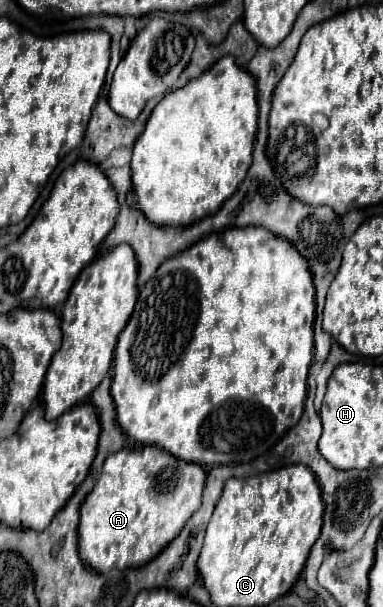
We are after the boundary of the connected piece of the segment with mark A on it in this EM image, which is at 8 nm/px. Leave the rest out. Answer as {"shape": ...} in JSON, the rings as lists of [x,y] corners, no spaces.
{"shape":[[[130,446],[114,452],[106,458],[102,474],[80,506],[78,544],[82,562],[100,574],[108,574],[112,568],[138,568],[158,556],[184,528],[192,514],[200,508],[200,498],[206,482],[206,470],[200,464],[184,462],[166,454],[158,446]]]}

